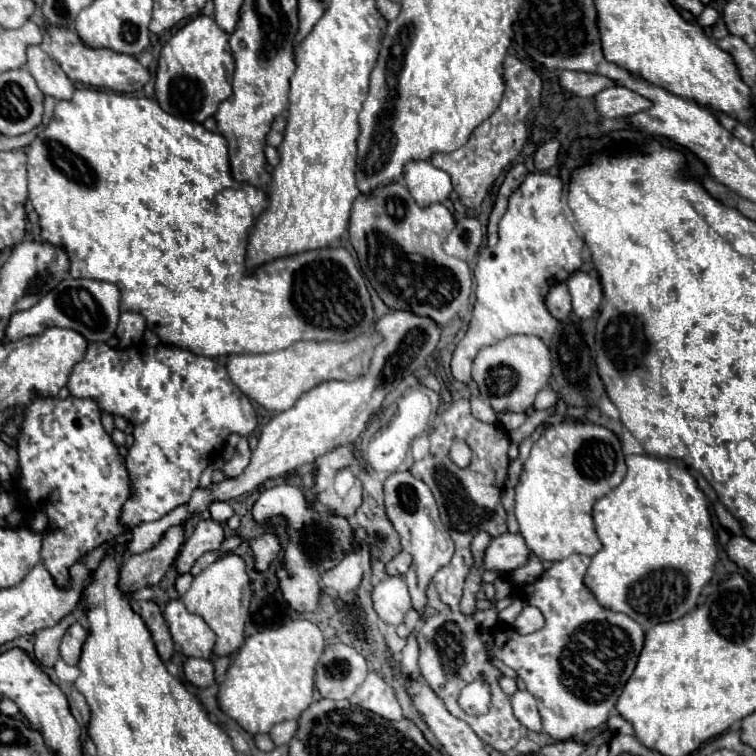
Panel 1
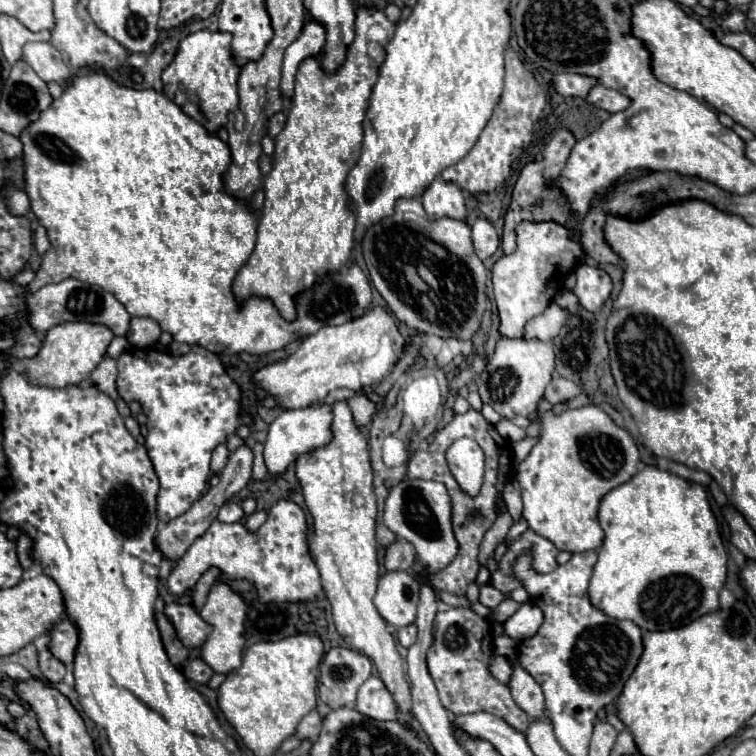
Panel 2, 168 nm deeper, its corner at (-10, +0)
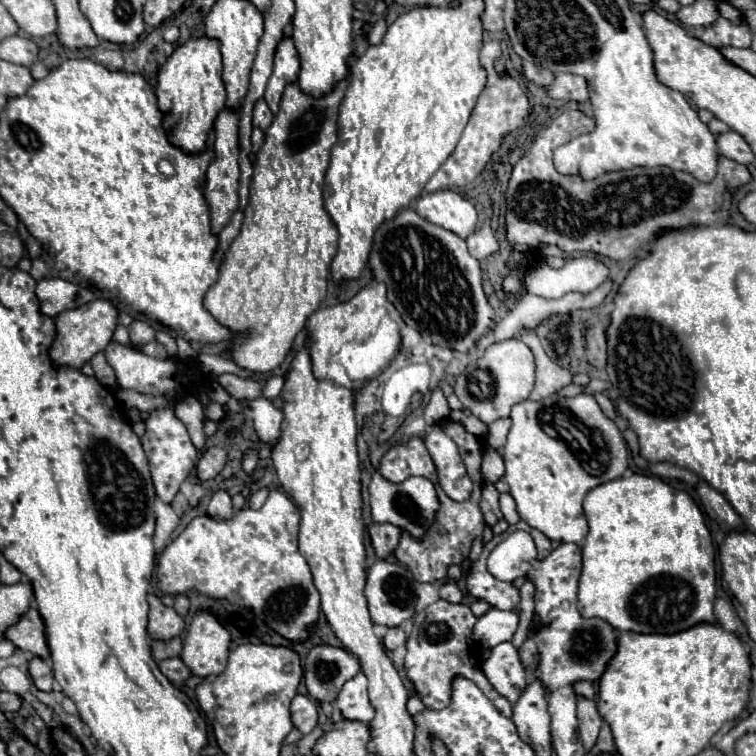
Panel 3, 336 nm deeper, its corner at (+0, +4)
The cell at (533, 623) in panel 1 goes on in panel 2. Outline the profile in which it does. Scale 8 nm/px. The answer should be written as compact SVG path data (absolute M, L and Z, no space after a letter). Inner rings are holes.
M525 603L525 605L519 607L519 611L511 619L507 619L503 623L505 635L509 635L515 641L529 639L529 637L533 637L539 631L543 621L545 621L543 611L537 605L533 605L533 603Z

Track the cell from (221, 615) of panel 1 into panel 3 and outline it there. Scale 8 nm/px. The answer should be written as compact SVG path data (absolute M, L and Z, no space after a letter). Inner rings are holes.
M197 613L189 625L181 661L197 677L219 675L225 669L231 635L211 613Z

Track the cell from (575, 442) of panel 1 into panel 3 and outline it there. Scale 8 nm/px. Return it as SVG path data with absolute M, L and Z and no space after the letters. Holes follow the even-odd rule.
M587 393L571 399L559 395L541 401L527 399L513 405L509 419L511 429L503 447L503 461L507 467L505 481L509 493L513 493L517 501L521 519L545 533L551 541L573 541L581 545L589 531L581 509L585 493L601 483L619 479L627 469L629 453L621 431L615 421L601 411L595 397ZM565 419L579 419L579 429L575 421ZM565 437L577 441L571 445Z

